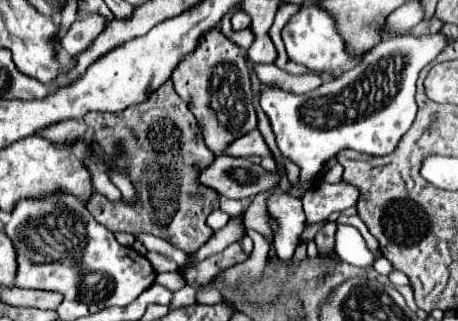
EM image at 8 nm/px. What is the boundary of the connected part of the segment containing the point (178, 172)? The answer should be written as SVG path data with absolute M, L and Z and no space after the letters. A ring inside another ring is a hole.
M170 80L164 82L158 92L150 94L146 102L130 106L130 110L118 114L90 112L84 116L84 122L100 134L100 142L106 150L110 150L114 140L124 140L130 150L130 154L126 154L126 170L130 170L128 176L140 198L134 208L124 202L110 204L100 194L94 194L86 208L96 222L106 226L110 232L148 232L160 236L188 254L196 252L212 238L214 230L206 224L206 218L218 208L218 194L196 186L194 174L198 174L198 166L206 166L206 162L214 160L214 152L210 152L202 142L194 116L176 94ZM126 126L134 132L136 142L126 142Z

